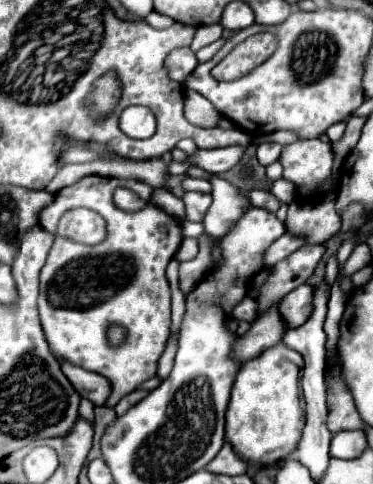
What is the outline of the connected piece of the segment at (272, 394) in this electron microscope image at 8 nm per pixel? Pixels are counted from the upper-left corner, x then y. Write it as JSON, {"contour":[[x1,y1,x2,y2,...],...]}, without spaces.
{"contour":[[284,343,270,347,260,357,250,359,240,367,226,409,226,439,242,459,270,465,296,451,304,427,304,407,298,385,302,367,302,355]]}

